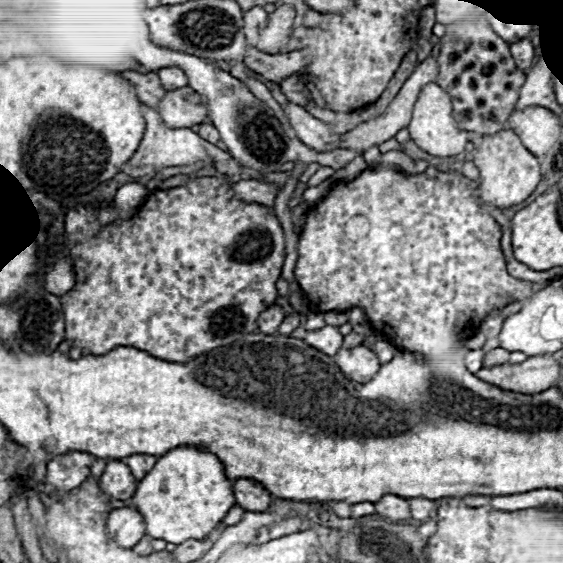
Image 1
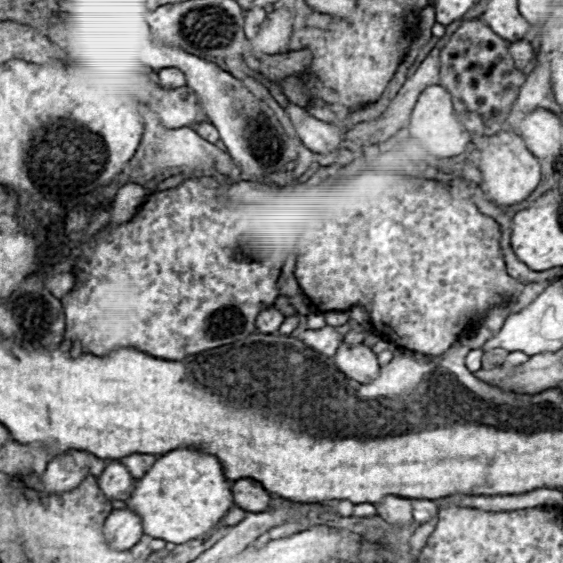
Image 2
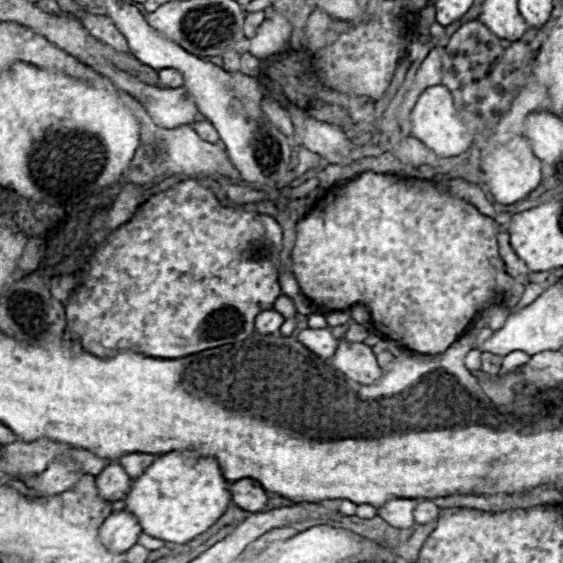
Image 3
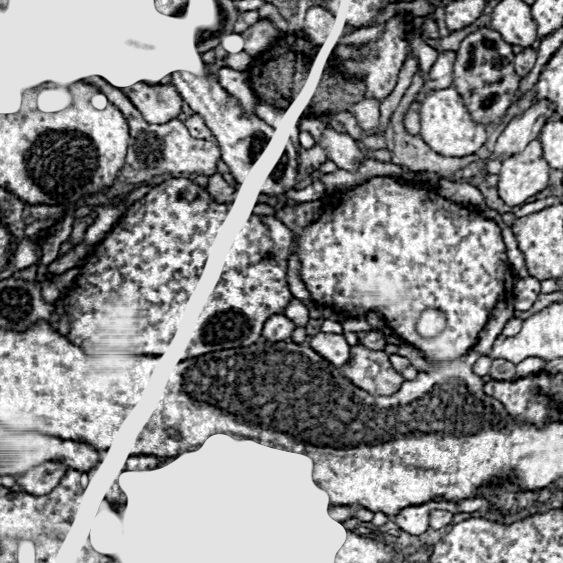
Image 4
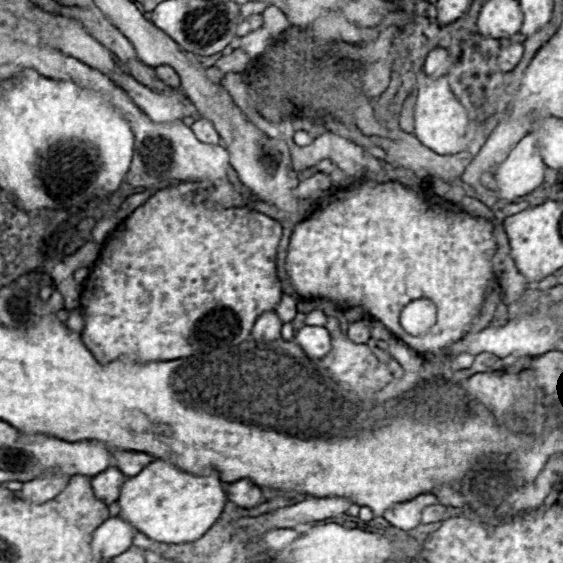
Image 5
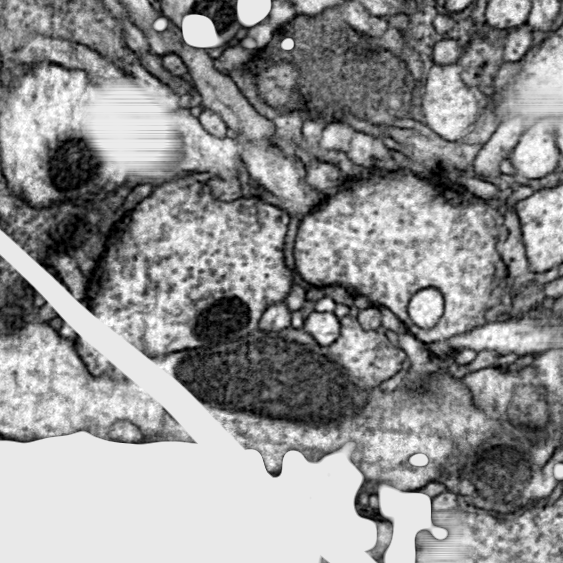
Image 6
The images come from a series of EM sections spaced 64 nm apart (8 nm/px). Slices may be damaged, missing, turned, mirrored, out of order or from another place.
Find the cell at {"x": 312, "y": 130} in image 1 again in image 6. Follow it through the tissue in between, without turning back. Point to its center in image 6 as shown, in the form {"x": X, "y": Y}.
{"x": 366, "y": 150}

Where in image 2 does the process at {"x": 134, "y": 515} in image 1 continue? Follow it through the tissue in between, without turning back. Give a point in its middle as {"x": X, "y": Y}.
{"x": 123, "y": 529}

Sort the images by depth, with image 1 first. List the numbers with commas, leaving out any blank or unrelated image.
1, 2, 3, 4, 5, 6

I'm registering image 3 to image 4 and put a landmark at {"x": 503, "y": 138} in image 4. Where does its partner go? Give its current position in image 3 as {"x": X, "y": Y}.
{"x": 495, "y": 134}

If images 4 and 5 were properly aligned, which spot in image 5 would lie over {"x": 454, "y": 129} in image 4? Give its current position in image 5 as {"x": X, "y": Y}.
{"x": 446, "y": 126}

